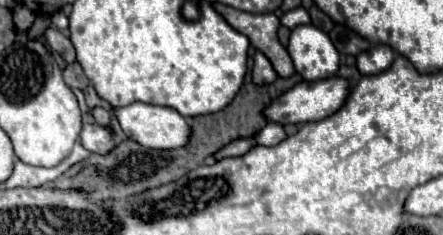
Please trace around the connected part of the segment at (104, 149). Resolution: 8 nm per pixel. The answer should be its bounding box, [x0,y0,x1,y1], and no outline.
[80,124,116,154]

